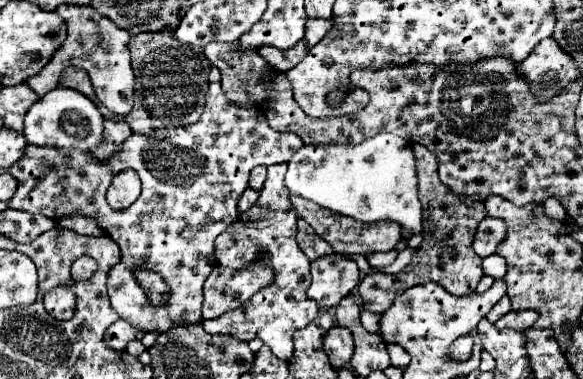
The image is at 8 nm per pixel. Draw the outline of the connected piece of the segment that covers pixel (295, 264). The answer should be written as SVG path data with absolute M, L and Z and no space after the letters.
M286 163L270 165L258 203L252 205L246 213L240 213L238 217L240 225L236 221L228 231L224 231L216 239L216 261L220 265L234 267L234 269L246 267L250 259L256 259L258 253L266 249L270 253L272 267L276 271L276 283L252 295L252 299L248 299L248 303L244 303L238 311L224 313L210 321L202 321L204 329L212 335L214 333L232 335L240 341L250 341L258 337L264 341L264 345L270 347L270 351L278 359L290 359L294 331L300 327L306 327L318 317L316 303L306 299L306 289L308 289L308 279L310 279L310 261L296 243L298 215L290 203L290 193L284 187L284 173L286 173Z

